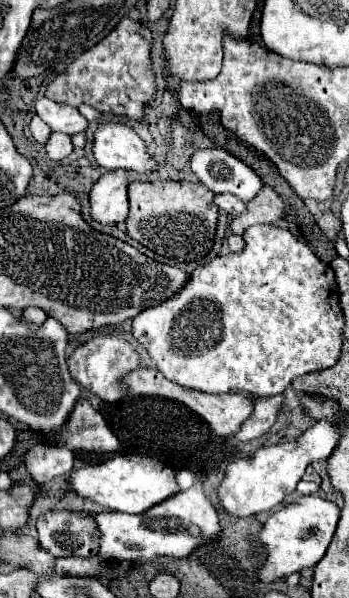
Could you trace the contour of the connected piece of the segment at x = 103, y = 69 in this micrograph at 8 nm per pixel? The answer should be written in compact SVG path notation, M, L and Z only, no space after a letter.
M127 16L91 50L85 50L65 72L61 72L49 86L47 98L55 102L65 102L71 106L89 104L99 112L111 112L117 116L127 116L131 120L139 120L143 114L143 106L155 94L155 80L151 72L151 32L139 24L129 20Z

